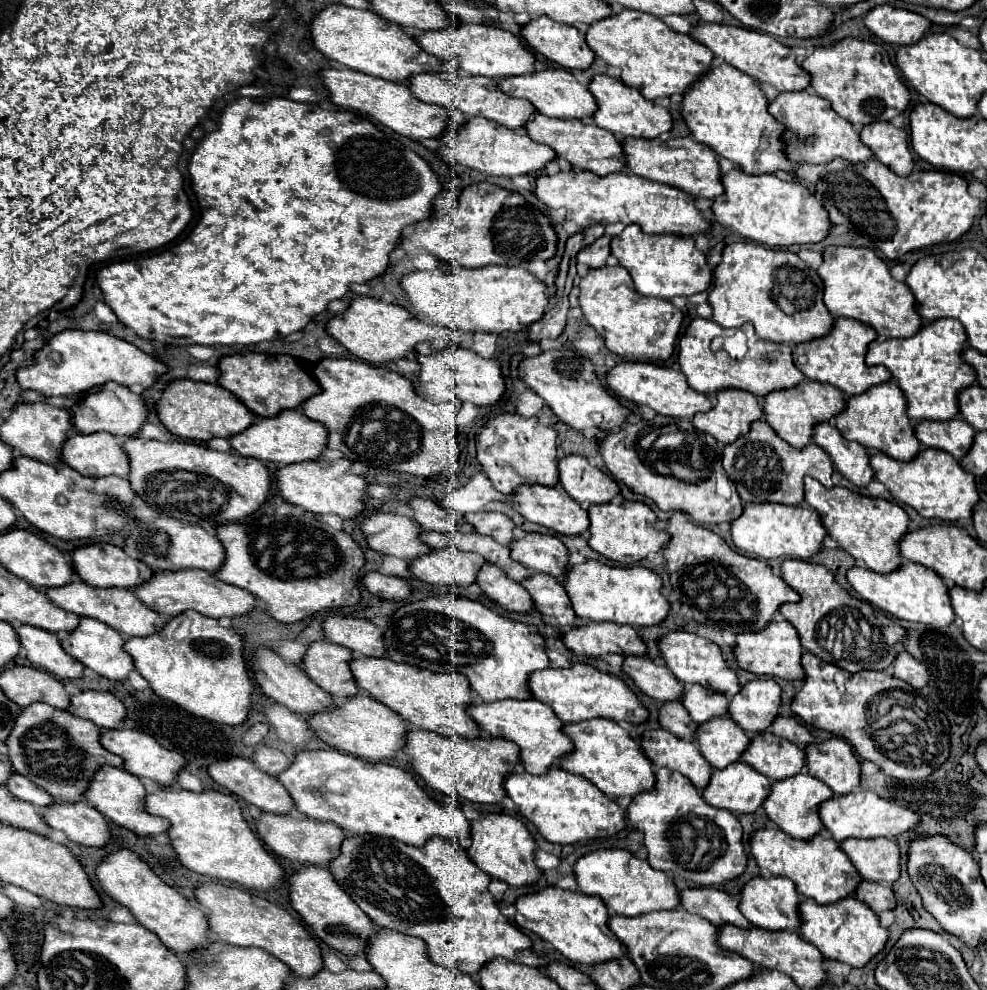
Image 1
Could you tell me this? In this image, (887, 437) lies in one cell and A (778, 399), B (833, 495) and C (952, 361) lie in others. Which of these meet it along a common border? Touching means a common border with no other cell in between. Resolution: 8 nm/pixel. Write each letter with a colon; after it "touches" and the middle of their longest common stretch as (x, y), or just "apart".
A: touches (840, 411)
B: apart
C: touches (904, 400)

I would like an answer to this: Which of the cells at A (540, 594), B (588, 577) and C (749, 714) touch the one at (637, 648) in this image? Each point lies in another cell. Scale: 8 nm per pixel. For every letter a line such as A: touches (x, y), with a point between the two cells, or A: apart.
A: touches (571, 625)
B: touches (609, 621)
C: apart

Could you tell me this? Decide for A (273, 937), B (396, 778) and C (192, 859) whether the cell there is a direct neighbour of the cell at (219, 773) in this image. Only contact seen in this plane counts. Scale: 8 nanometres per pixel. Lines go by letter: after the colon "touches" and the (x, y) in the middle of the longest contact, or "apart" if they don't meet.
A: apart
B: touches (286, 790)
C: touches (231, 794)

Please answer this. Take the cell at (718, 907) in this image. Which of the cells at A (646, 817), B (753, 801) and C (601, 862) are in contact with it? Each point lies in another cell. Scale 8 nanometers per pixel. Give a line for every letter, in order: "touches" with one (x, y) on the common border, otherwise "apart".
A: touches (706, 886)
B: apart
C: touches (678, 898)

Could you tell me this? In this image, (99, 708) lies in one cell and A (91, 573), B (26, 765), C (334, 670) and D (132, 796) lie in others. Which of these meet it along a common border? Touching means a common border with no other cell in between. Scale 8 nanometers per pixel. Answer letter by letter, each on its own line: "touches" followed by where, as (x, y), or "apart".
A: apart
B: touches (85, 719)
C: apart
D: apart

